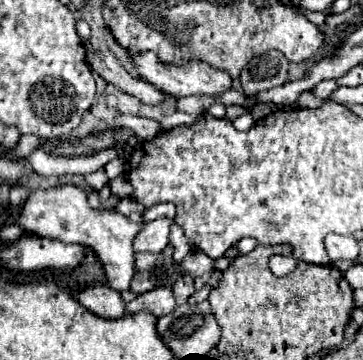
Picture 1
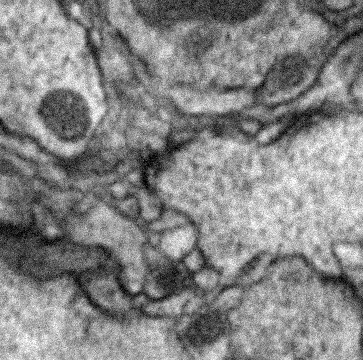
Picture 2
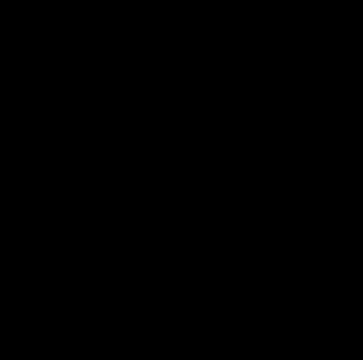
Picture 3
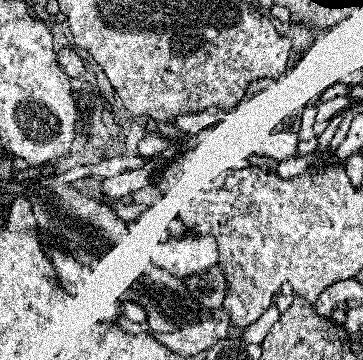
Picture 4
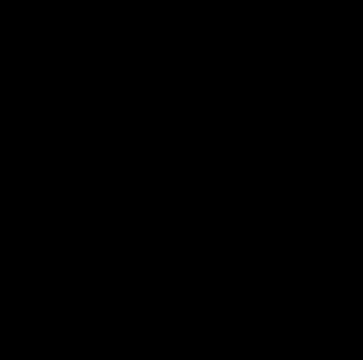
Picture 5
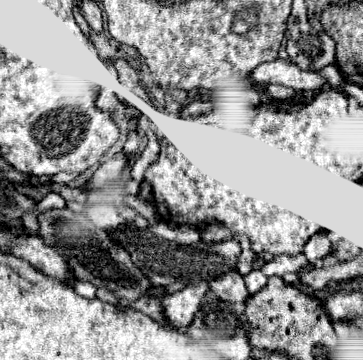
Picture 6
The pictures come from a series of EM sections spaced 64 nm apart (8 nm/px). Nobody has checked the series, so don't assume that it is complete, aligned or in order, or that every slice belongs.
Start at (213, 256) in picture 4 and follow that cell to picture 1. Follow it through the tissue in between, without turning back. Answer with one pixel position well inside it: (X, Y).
(154, 237)

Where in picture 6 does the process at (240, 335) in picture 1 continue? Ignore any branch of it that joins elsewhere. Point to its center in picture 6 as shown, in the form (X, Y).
(284, 318)

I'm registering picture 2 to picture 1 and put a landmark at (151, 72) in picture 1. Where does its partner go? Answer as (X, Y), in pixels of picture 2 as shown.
(163, 84)

